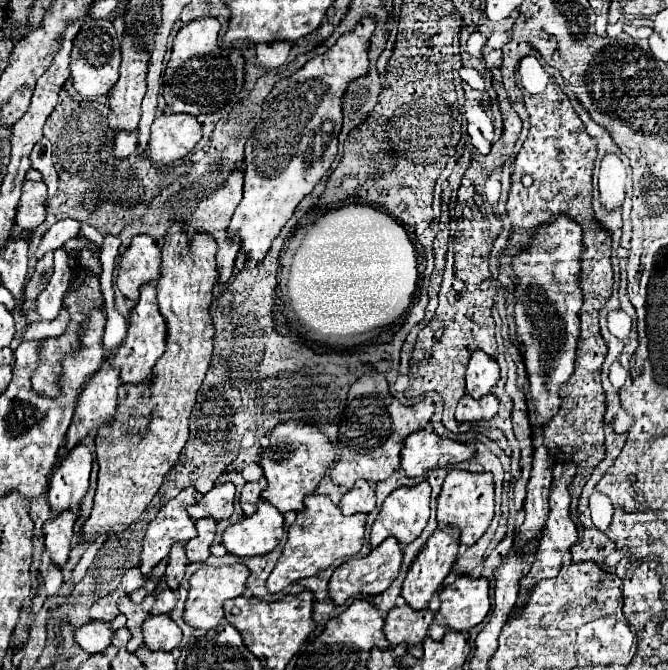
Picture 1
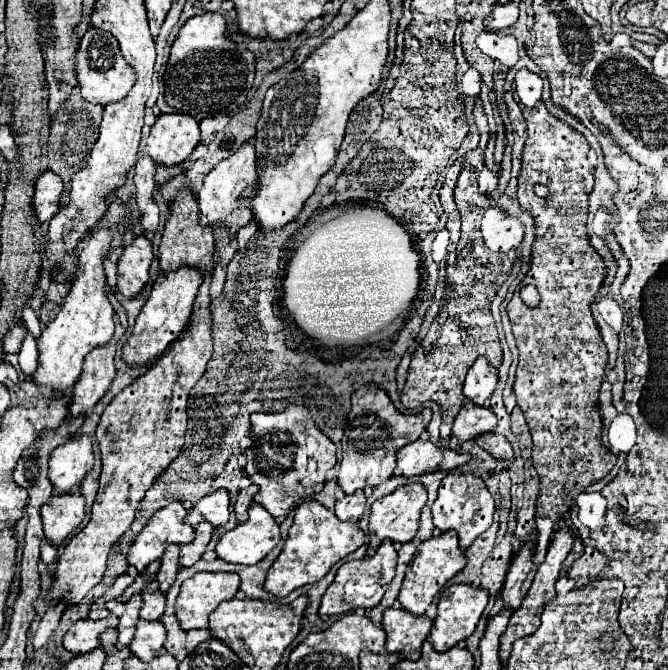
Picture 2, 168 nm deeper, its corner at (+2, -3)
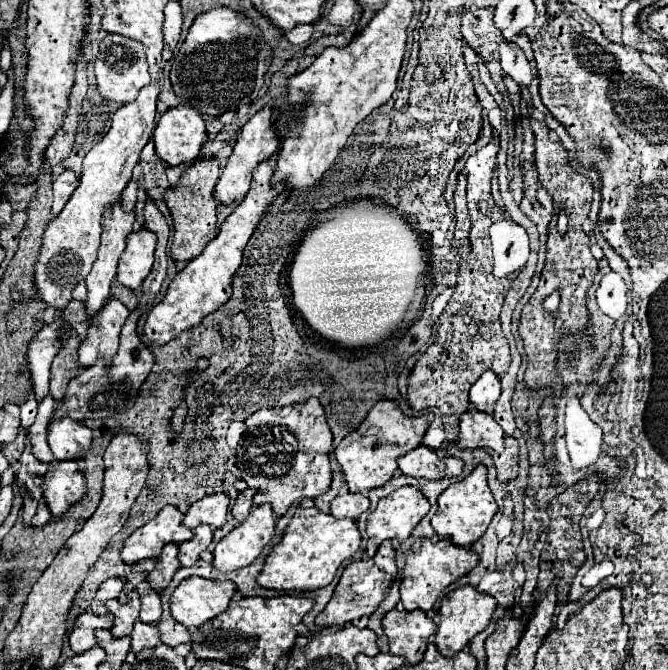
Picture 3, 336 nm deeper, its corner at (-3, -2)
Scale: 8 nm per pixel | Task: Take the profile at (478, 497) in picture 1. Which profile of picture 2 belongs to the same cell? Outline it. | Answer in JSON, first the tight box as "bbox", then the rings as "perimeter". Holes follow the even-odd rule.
{"bbox":[431,474,493,548],"perimeter":[[[447,474],[441,480],[439,486],[439,496],[431,506],[431,514],[433,514],[433,524],[441,530],[455,530],[459,536],[459,546],[467,548],[471,546],[471,542],[483,534],[491,522],[493,522],[493,496],[487,490],[485,482],[479,476],[473,474]]]}

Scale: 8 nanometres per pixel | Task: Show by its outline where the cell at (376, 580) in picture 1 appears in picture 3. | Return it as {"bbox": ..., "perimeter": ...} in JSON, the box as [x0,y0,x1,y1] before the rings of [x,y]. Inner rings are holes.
{"bbox":[316,541,398,627],"perimeter":[[[390,541],[382,543],[378,547],[376,555],[370,557],[368,561],[352,561],[344,569],[344,573],[342,573],[342,577],[340,577],[336,589],[334,589],[332,599],[328,601],[324,611],[316,617],[316,625],[320,625],[320,627],[346,625],[346,623],[352,623],[354,619],[360,619],[364,615],[372,615],[378,609],[378,605],[384,599],[384,595],[390,589],[390,585],[394,583],[396,573],[398,573],[398,567],[396,567],[394,549],[392,549]],[[380,565],[384,565],[384,569]]]}

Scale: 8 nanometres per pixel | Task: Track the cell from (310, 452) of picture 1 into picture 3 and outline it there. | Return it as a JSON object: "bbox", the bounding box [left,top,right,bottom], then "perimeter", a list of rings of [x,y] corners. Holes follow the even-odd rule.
{"bbox":[236,397,332,515],"perimeter":[[[308,397],[302,403],[276,407],[276,409],[258,409],[246,421],[246,433],[236,447],[236,465],[242,469],[242,479],[248,487],[256,489],[254,503],[270,503],[276,515],[284,515],[288,507],[298,499],[314,499],[328,491],[332,483],[332,467],[330,467],[330,449],[332,449],[332,431],[326,423],[324,409],[316,397]]]}

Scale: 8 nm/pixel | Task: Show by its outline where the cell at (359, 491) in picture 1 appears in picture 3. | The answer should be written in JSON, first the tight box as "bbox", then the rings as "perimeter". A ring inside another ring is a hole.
{"bbox":[330,493,368,519],"perimeter":[[[346,493],[346,495],[338,495],[334,501],[332,501],[332,507],[330,507],[330,513],[338,519],[342,517],[348,517],[348,519],[358,519],[366,509],[368,509],[368,497],[362,495],[362,493]]]}

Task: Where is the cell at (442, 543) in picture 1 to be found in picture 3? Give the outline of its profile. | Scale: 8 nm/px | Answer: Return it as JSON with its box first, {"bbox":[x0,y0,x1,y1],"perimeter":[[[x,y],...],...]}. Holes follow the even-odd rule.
{"bbox":[400,539,478,611],"perimeter":[[[416,539],[408,557],[406,557],[404,577],[400,583],[400,597],[402,597],[404,609],[408,609],[408,611],[414,611],[414,609],[430,611],[434,607],[438,595],[448,585],[452,585],[458,577],[472,571],[476,565],[478,565],[478,555],[474,551],[468,551],[464,547],[454,545],[450,539],[440,539],[440,541]]]}

